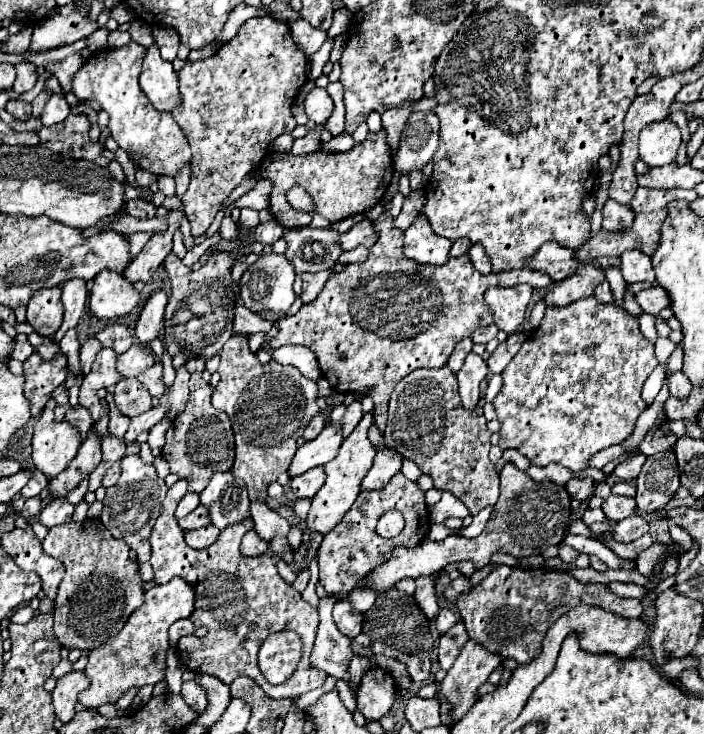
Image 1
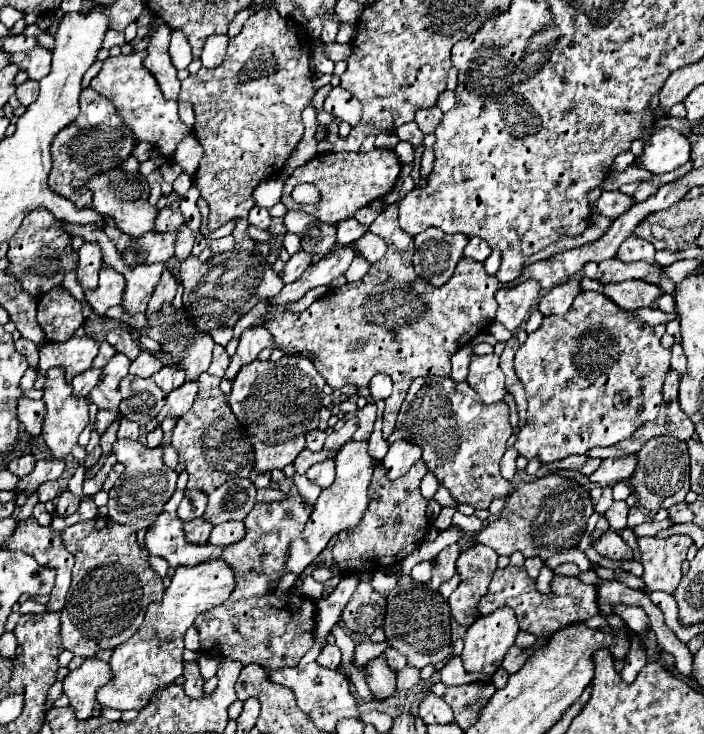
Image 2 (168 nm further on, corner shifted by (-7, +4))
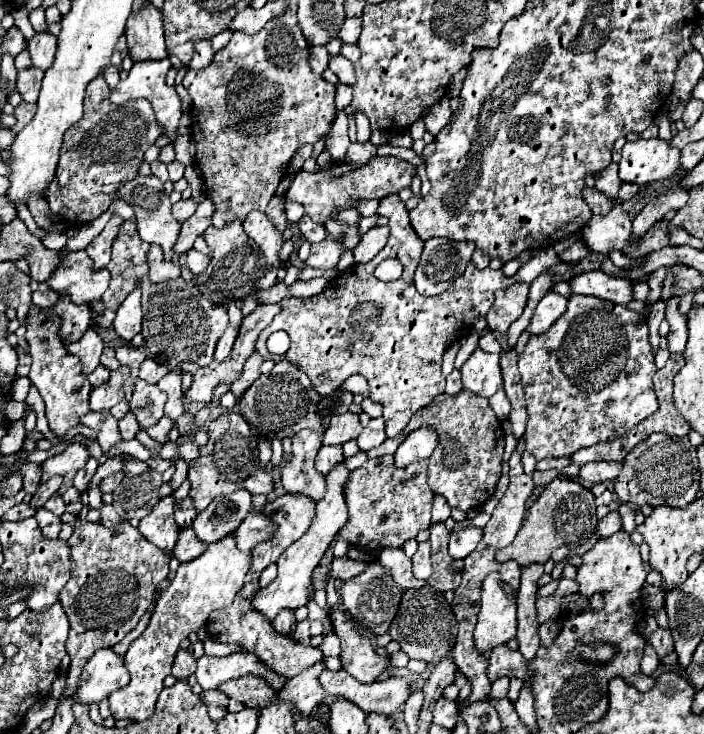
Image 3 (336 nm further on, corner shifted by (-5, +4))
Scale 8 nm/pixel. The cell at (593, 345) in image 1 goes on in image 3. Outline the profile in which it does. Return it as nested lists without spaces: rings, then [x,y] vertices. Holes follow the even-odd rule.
[[[570,296],[568,298],[568,310],[564,312],[564,316],[560,316],[560,320],[556,320],[556,324],[552,324],[552,328],[548,328],[544,334],[530,336],[524,352],[518,358],[518,368],[520,368],[520,374],[522,374],[522,386],[524,386],[526,410],[528,410],[526,450],[530,454],[534,454],[538,460],[548,458],[548,456],[556,456],[556,458],[558,456],[572,456],[580,448],[588,448],[588,446],[594,446],[598,442],[614,440],[614,438],[628,432],[630,428],[634,428],[636,424],[640,424],[644,418],[648,418],[650,414],[654,414],[658,410],[658,400],[656,400],[656,394],[654,394],[654,388],[652,388],[652,376],[656,374],[656,366],[654,366],[652,348],[650,348],[650,342],[648,342],[646,320],[640,318],[638,312],[628,310],[626,306],[620,306],[620,304],[612,304],[608,300],[600,300],[600,298],[592,298],[592,296]]]

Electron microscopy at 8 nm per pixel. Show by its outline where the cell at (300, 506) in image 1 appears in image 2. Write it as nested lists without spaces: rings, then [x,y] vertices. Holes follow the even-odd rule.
[[[264,488],[264,490],[258,490],[256,500],[258,502],[278,502],[278,500],[288,500],[288,496],[278,488]]]

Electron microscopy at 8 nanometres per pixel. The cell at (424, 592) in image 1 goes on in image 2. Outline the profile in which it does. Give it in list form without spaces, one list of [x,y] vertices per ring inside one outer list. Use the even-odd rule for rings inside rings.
[[[452,544],[452,546],[444,548],[438,554],[438,558],[432,562],[432,580],[430,580],[430,586],[434,590],[438,590],[442,582],[450,580],[456,574],[456,558],[458,556],[460,556],[460,546]]]

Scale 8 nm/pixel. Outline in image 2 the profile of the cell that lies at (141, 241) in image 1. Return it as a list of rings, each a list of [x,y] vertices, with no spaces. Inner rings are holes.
[[[170,208],[158,210],[158,216],[154,220],[154,232],[174,232],[184,222],[182,212],[172,212]]]

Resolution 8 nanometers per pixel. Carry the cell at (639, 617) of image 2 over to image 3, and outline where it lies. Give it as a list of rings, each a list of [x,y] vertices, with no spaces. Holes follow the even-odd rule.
[[[646,644],[646,650],[644,650],[644,658],[642,658],[642,672],[646,676],[652,676],[656,672],[656,668],[660,666],[660,660],[654,652],[654,648],[650,644]]]

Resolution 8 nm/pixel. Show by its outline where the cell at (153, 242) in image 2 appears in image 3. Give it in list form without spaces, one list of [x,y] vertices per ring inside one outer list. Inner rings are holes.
[[[206,198],[204,202],[198,204],[198,210],[182,224],[180,238],[178,238],[176,246],[174,246],[174,252],[176,252],[178,256],[184,254],[184,252],[188,252],[188,250],[194,246],[196,238],[204,236],[204,230],[212,224],[212,214],[214,214],[214,204],[212,204],[212,200]]]

